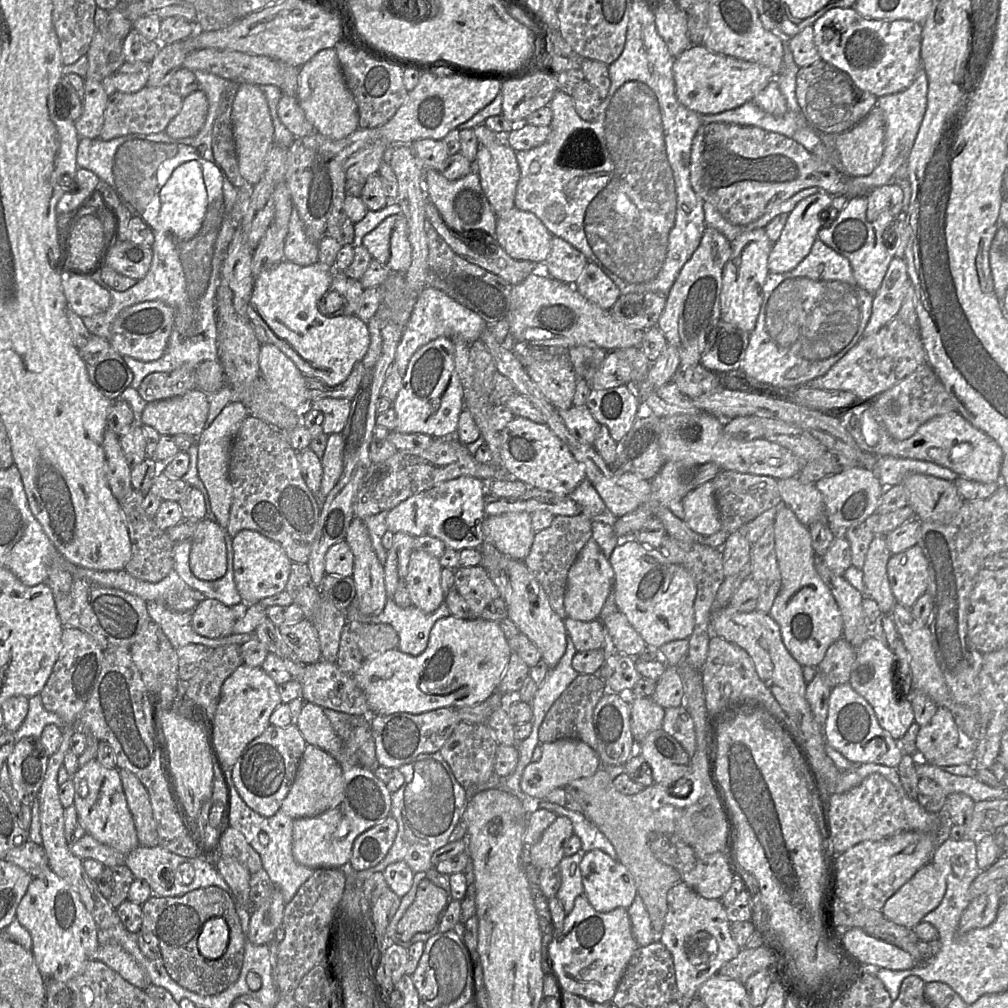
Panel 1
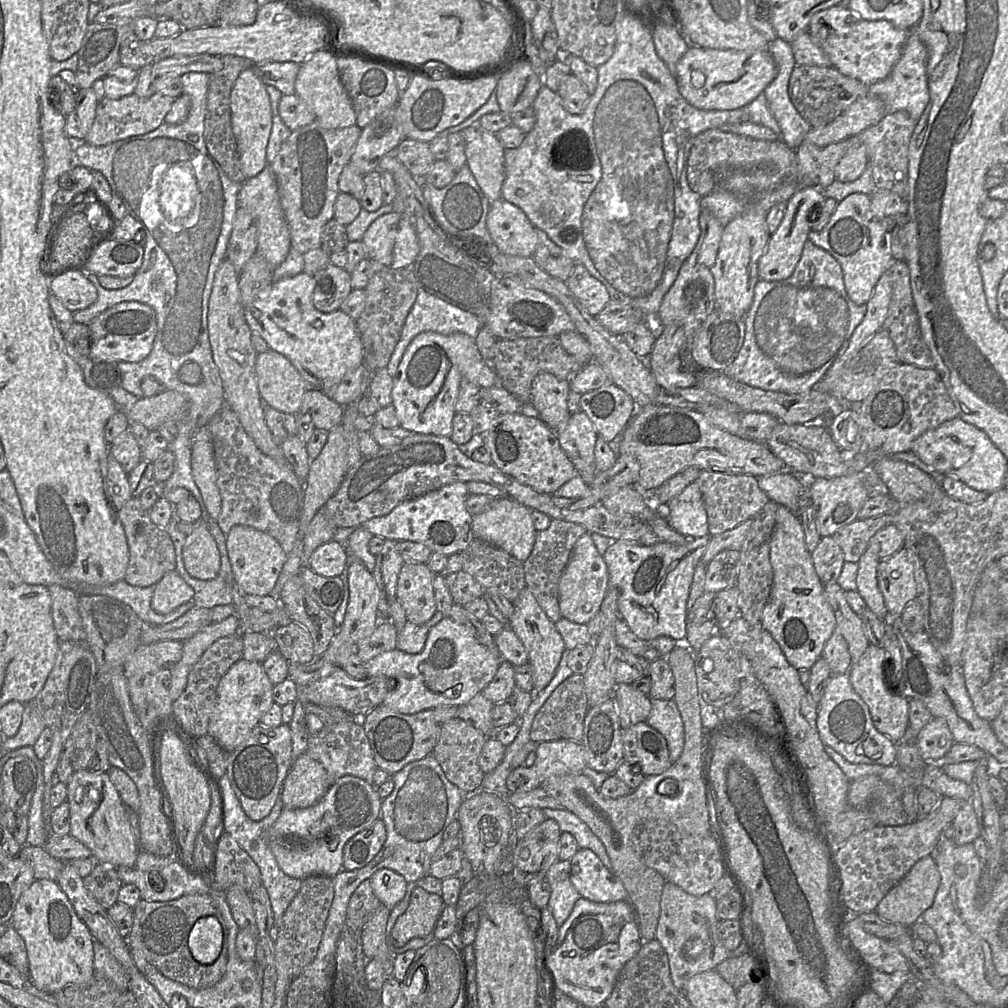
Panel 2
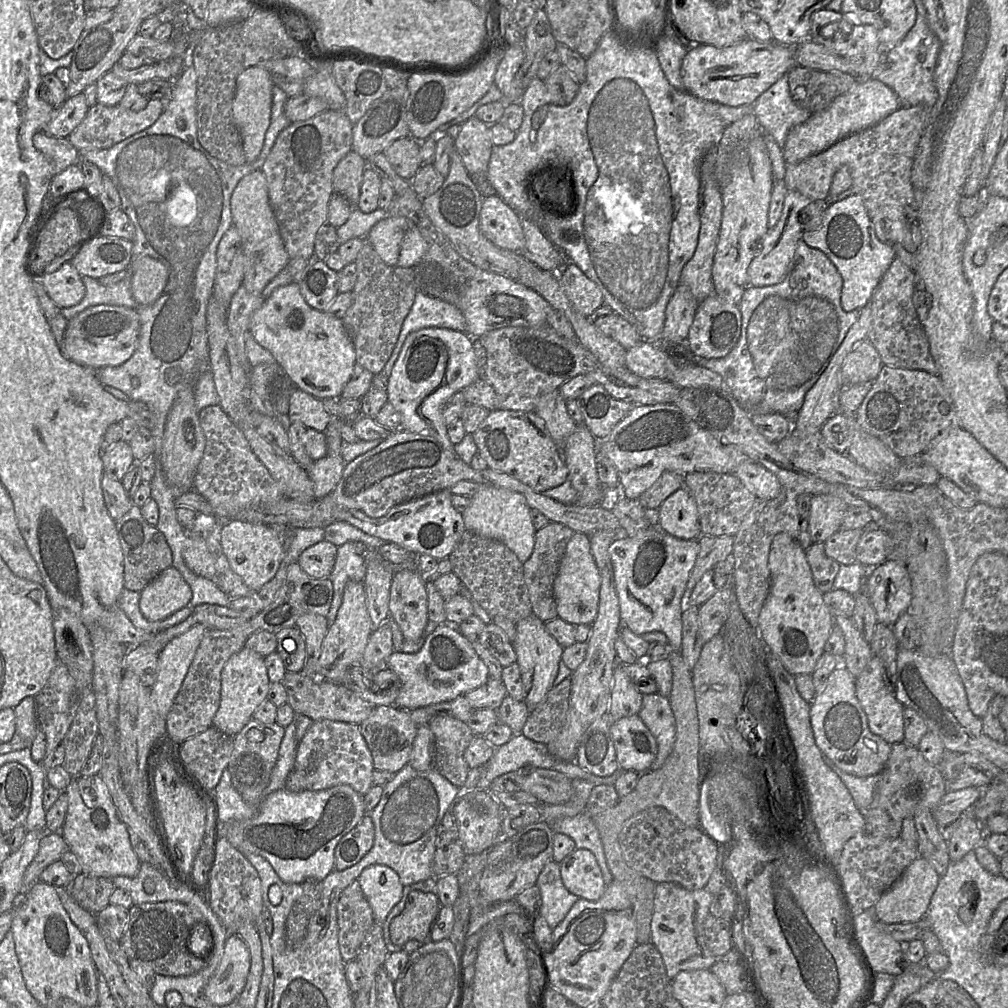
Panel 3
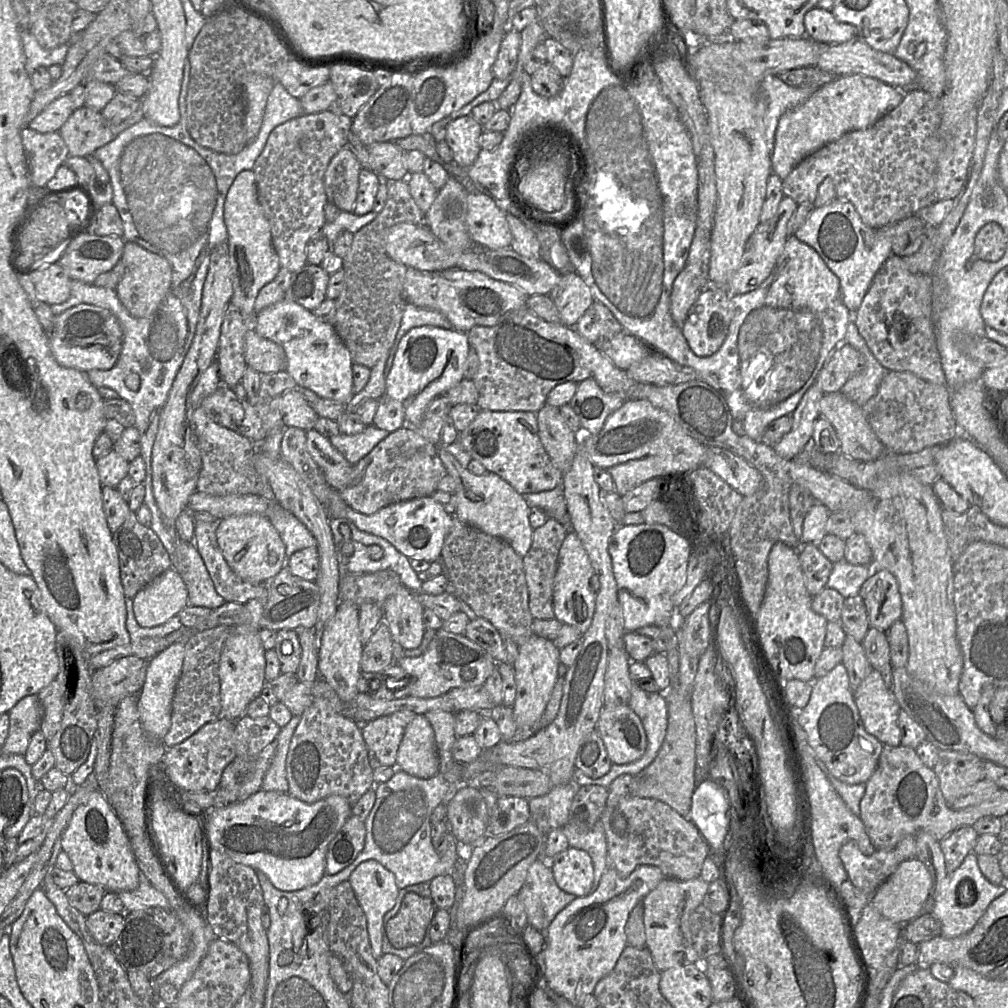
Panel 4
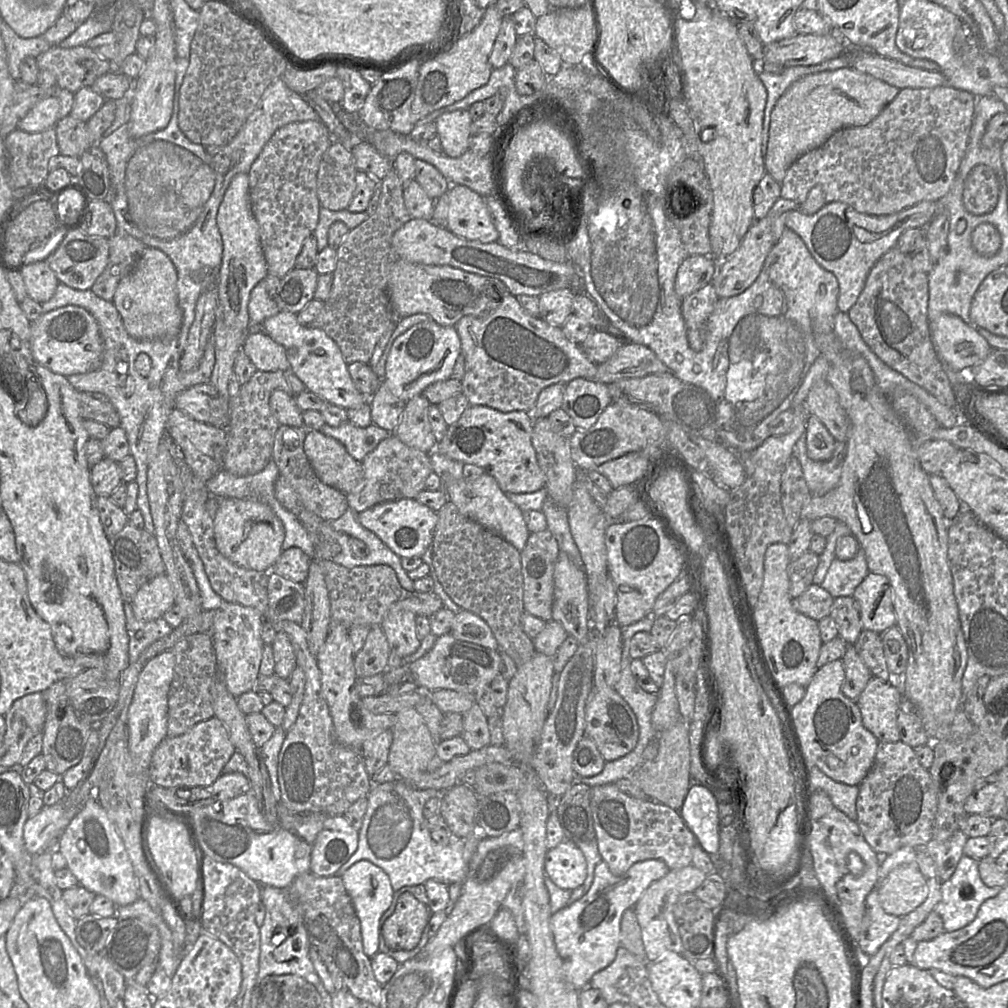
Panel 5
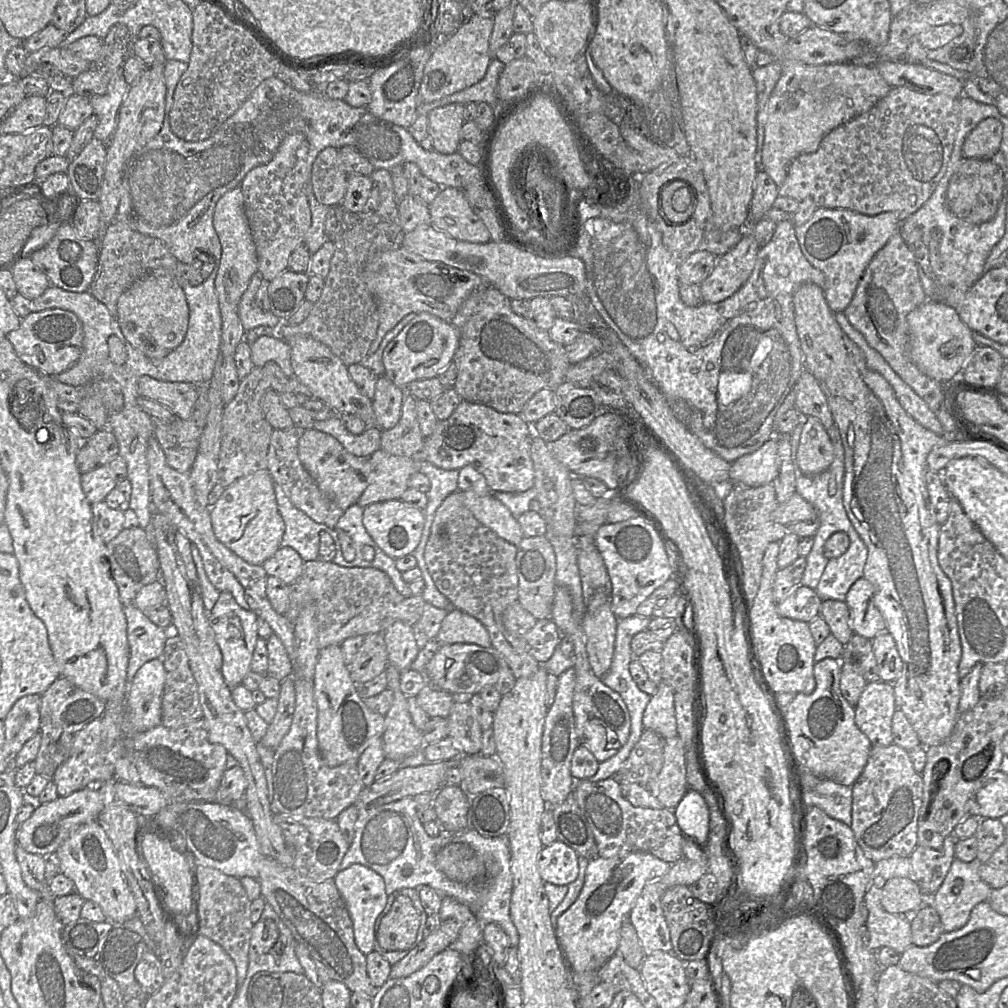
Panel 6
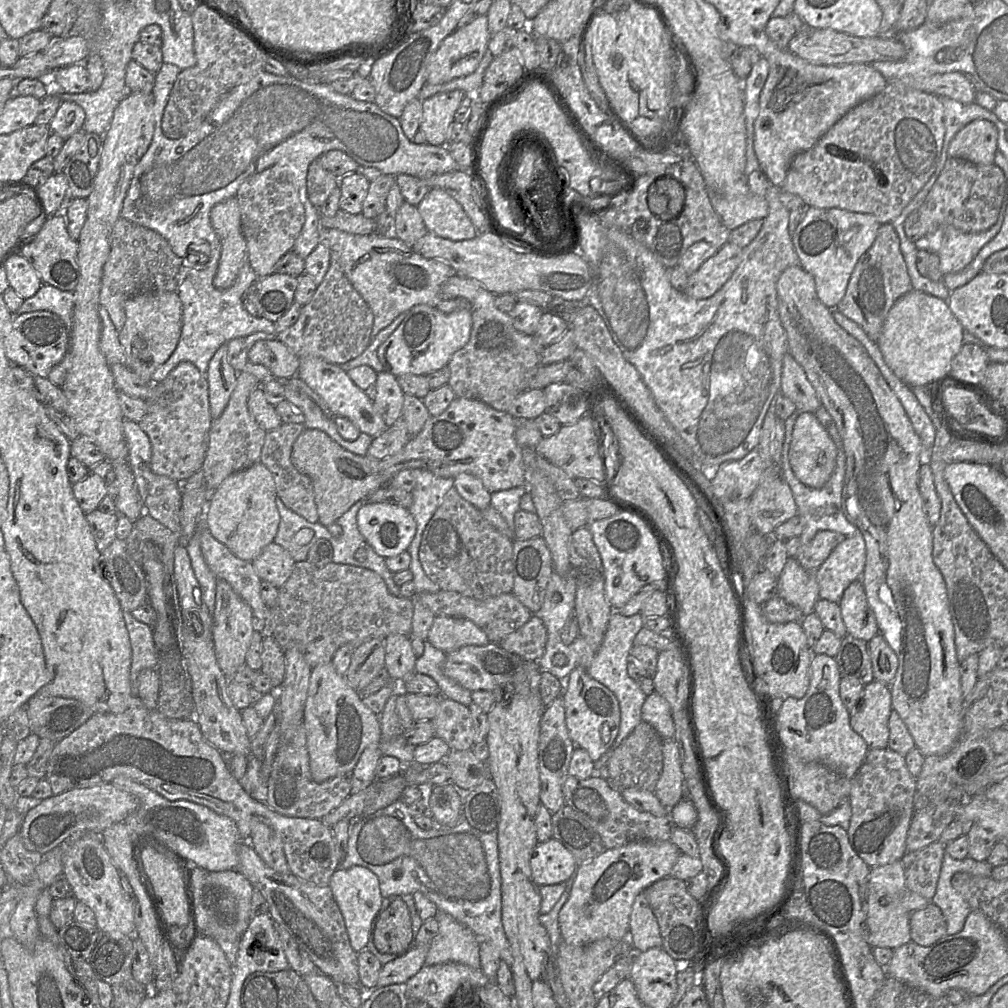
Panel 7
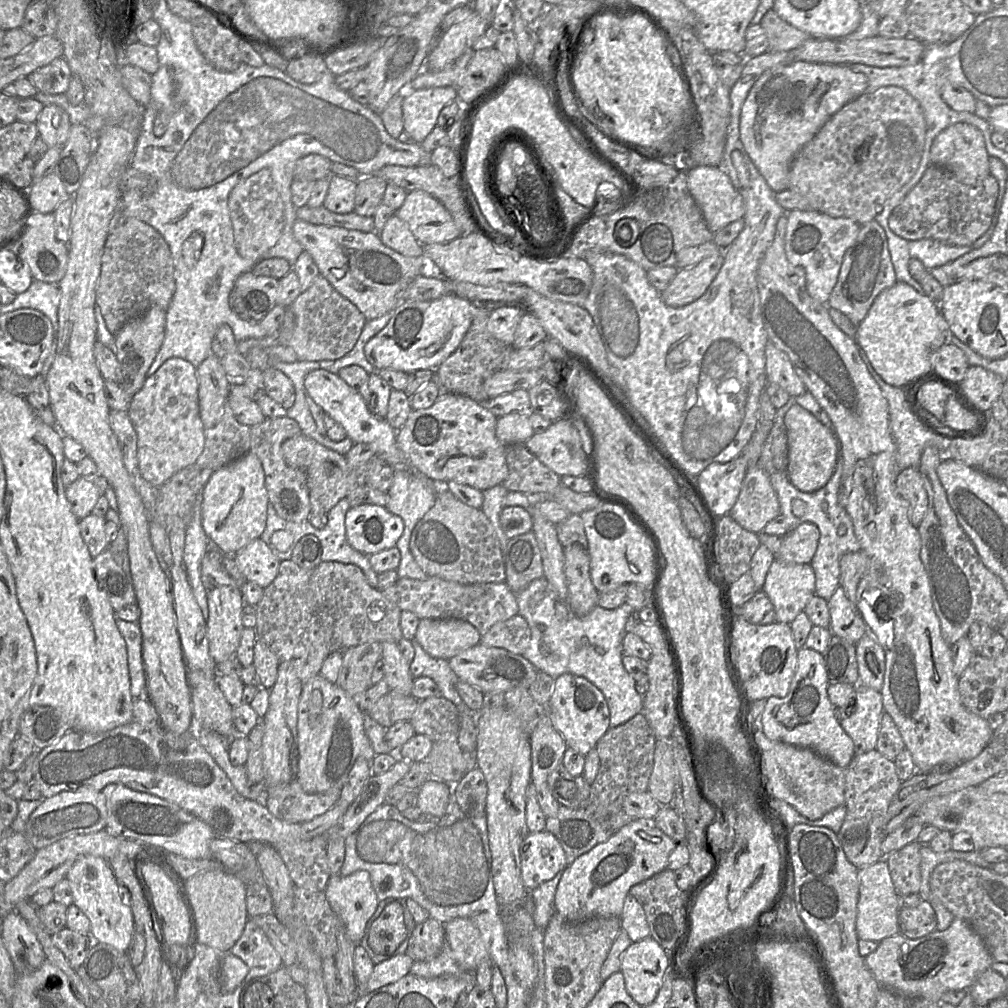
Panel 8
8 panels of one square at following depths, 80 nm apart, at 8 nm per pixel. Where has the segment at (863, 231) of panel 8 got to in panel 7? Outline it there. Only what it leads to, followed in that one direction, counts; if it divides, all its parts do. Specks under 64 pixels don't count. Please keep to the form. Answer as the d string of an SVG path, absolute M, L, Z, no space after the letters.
M883 223L872 246L857 261L846 293L836 309L858 324L872 341L877 342L890 309L911 290L913 286L900 250L899 237L890 223Z

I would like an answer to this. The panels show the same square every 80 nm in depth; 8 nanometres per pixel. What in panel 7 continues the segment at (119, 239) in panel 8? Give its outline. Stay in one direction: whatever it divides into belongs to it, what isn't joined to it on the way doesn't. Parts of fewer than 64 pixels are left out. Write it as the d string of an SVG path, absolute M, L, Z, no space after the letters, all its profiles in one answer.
M119 217L110 236L110 252L103 267L99 304L106 308L118 332L126 322L125 302L138 294L175 292L191 274L206 268L206 263L186 264L175 255L169 243L157 232Z

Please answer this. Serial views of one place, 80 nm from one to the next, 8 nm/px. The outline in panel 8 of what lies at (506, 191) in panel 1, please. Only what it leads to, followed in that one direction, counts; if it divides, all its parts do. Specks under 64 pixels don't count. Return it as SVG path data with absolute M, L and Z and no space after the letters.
M409 83L403 87L400 94L403 96L403 128L410 135L412 140L419 144L437 125L437 118L441 110L457 100L457 90L451 86L410 89Z

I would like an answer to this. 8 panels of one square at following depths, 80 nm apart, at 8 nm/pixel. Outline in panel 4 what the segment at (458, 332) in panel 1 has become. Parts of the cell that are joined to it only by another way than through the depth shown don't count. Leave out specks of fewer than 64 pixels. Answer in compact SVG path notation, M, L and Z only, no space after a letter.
M407 304L403 313L396 339L387 356L384 373L387 376L391 370L398 344L402 337L412 328L420 326L434 326L443 329L451 329L448 319L439 311L419 308L413 304Z

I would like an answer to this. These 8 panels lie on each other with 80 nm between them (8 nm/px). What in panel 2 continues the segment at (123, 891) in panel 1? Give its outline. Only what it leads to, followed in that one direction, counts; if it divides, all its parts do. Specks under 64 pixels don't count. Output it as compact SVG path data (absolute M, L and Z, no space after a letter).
M96 863L92 872L83 878L83 883L105 909L117 903L119 890L124 885L116 867L100 863Z

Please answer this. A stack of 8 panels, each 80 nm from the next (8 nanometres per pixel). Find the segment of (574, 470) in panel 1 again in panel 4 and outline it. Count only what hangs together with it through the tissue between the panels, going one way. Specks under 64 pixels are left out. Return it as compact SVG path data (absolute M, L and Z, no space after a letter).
M480 410L472 423L459 432L457 441L473 460L480 462L488 472L501 477L521 495L553 490L562 484L564 474L552 463L540 441L534 412Z

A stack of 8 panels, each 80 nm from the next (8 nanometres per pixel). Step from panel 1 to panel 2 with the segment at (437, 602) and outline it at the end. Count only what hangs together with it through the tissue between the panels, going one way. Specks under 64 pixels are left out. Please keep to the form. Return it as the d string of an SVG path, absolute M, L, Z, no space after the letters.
M426 563L402 566L395 598L404 609L407 621L421 625L429 621L437 611L432 579L435 573Z

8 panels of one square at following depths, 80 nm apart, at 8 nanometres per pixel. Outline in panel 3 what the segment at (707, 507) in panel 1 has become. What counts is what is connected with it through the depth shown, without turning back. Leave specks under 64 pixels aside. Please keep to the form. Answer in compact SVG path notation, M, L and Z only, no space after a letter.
M684 486L659 506L658 524L677 538L698 539L702 536L696 502Z

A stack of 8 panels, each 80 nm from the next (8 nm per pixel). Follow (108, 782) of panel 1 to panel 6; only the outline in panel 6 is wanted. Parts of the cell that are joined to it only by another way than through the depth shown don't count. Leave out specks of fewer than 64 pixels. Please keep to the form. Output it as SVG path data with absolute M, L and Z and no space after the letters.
M98 820L77 826L57 849L56 855L60 861L60 872L74 882L75 892L81 895L85 901L90 900L99 905L106 920L116 925L124 923L137 915L136 902L122 873L120 859Z

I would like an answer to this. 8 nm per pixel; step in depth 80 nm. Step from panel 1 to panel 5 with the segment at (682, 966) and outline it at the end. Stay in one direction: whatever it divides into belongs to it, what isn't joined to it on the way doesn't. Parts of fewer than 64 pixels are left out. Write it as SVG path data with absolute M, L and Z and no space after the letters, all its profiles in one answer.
M693 865L670 869L662 879L652 883L643 893L634 909L641 928L642 940L648 962L657 961L665 952L675 952L674 938L671 933L671 910L679 897L685 893L694 893L704 882L707 875Z

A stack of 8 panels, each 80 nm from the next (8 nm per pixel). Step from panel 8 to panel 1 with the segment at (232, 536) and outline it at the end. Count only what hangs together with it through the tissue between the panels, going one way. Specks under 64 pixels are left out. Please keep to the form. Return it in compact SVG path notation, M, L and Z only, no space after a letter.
M243 529L232 538L233 571L236 588L246 604L257 604L285 590L291 561L283 548L257 531Z

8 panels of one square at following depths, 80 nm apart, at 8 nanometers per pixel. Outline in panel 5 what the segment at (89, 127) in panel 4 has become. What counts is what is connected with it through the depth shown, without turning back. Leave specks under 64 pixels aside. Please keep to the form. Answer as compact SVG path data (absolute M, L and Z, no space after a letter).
M66 116L59 120L54 127L61 155L80 157L86 150L98 142L91 142L86 121Z

